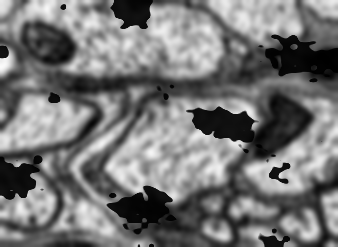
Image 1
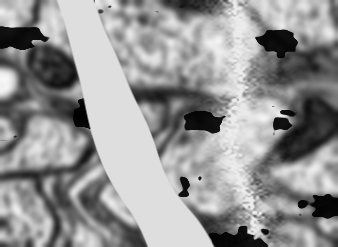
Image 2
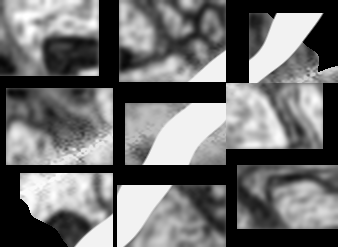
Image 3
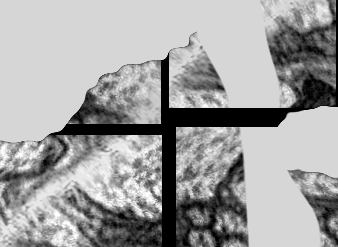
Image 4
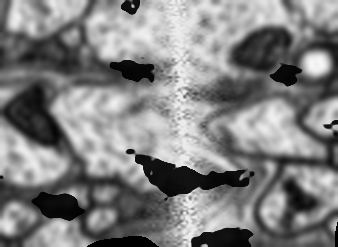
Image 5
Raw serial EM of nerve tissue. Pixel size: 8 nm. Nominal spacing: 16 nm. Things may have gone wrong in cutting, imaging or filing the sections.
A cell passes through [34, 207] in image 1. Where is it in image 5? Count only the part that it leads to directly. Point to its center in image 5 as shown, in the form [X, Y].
[305, 195]

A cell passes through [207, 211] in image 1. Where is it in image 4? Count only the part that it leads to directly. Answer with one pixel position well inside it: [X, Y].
[199, 216]

